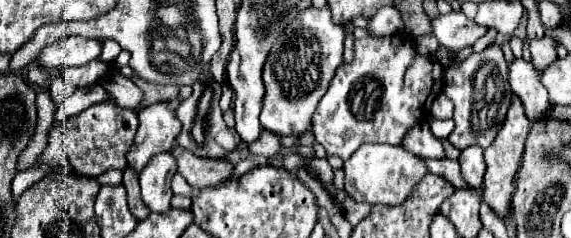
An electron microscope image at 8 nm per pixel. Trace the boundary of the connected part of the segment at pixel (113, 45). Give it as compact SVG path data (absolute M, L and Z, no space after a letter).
M104 40L102 42L102 54L100 54L100 58L102 58L102 62L112 62L118 54L120 54L120 46L118 46L118 42L114 42L114 40Z

